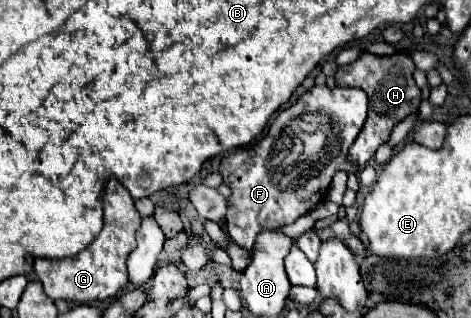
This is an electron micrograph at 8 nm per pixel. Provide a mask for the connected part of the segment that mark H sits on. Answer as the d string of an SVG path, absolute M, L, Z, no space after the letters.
M362 52L360 58L348 66L338 68L336 86L358 86L368 94L368 120L358 134L356 142L348 150L348 162L364 168L376 154L378 146L390 138L392 128L404 120L410 112L418 110L420 90L416 82L412 82L412 58L404 52L396 52L392 56L378 56L372 52Z

